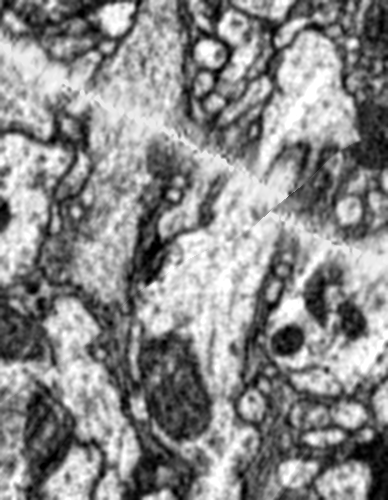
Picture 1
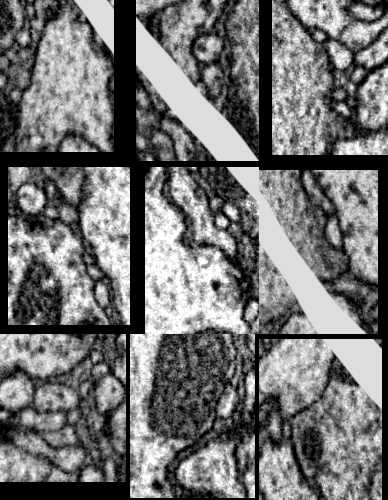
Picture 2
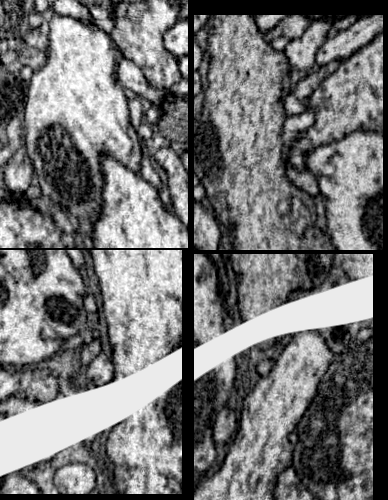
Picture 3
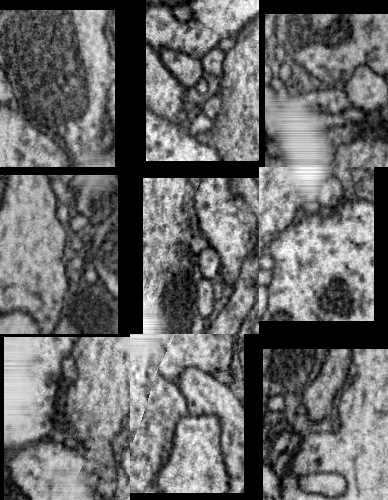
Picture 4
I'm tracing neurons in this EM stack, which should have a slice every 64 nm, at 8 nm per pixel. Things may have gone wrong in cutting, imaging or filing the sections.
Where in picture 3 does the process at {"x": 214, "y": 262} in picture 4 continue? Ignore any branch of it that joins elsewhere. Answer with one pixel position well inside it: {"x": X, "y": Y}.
{"x": 183, "y": 39}

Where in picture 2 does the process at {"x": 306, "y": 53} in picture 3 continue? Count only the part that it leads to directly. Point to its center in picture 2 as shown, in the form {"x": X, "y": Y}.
{"x": 342, "y": 57}

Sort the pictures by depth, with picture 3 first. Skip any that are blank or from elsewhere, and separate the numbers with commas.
3, 1, 2, 4

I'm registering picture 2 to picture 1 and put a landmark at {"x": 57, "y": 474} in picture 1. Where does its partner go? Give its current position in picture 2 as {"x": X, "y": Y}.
{"x": 297, "y": 484}

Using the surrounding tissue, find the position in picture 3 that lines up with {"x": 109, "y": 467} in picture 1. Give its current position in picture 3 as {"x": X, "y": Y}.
{"x": 256, "y": 488}

